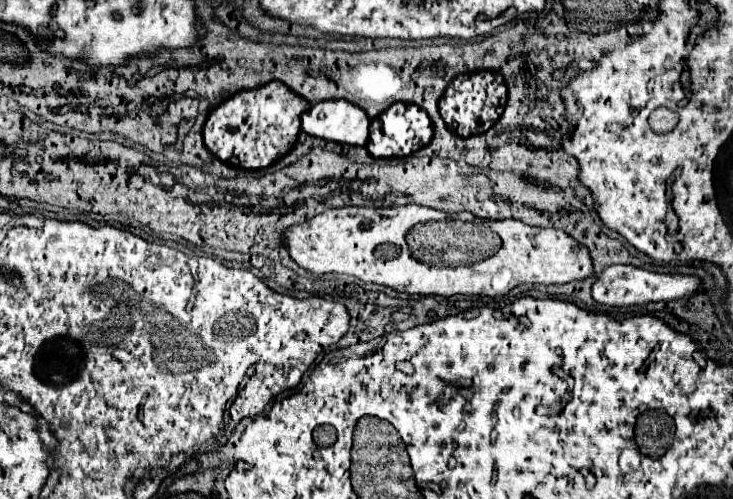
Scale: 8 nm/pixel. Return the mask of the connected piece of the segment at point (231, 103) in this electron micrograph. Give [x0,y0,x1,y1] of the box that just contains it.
[203,81,309,169]

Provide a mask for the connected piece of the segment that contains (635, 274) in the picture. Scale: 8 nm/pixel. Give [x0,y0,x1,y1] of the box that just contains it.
[593,265,703,307]

